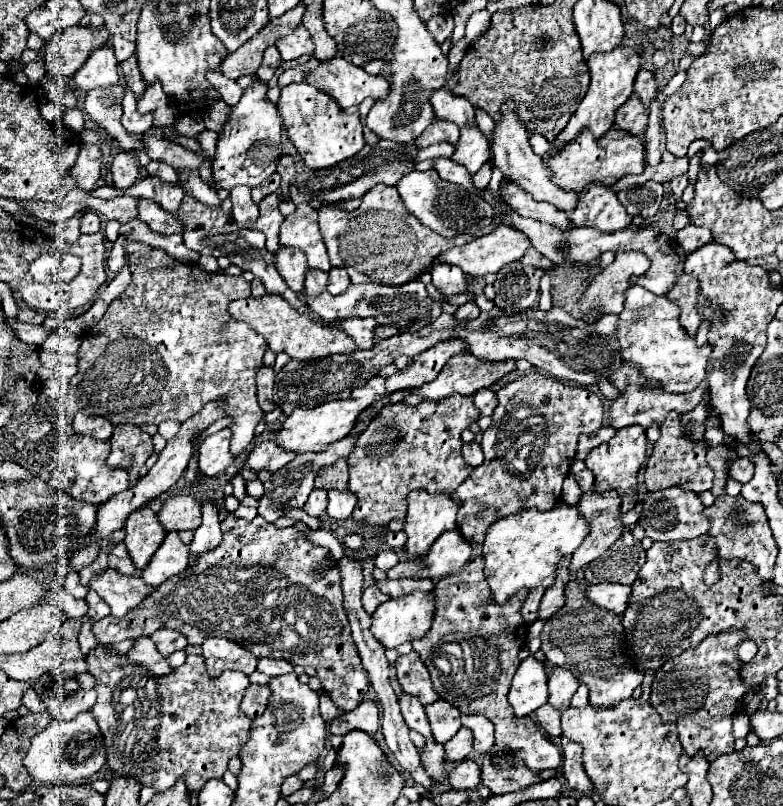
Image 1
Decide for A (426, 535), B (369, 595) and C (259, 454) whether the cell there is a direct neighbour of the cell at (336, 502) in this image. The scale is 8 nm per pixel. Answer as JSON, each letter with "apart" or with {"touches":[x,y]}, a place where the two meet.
{"A":"apart","B":"apart","C":"apart"}

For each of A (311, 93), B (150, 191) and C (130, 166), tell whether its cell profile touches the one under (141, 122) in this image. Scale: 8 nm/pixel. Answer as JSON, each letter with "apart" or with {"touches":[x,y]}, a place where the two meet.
{"A":"apart","B":"apart","C":"apart"}

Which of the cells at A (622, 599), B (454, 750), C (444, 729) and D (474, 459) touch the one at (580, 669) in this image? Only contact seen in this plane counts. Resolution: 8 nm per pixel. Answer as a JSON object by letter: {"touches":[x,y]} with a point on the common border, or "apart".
{"A":{"touches":[598,605]},"B":"apart","C":"apart","D":"apart"}

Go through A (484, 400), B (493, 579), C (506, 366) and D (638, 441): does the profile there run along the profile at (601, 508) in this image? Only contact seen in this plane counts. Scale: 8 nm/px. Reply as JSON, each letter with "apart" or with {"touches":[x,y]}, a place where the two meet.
{"A":"apart","B":{"touches":[588,522]},"C":"apart","D":{"touches":[608,491]}}

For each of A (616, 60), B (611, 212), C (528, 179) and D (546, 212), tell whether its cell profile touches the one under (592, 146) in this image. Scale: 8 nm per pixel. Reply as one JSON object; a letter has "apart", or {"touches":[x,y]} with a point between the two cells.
{"A":{"touches":[579,134]},"B":{"touches":[596,182]},"C":{"touches":[558,183]},"D":"apart"}

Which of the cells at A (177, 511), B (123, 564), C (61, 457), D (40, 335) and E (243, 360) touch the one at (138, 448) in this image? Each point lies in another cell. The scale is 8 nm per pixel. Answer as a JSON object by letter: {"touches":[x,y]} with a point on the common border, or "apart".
{"A":"apart","B":"apart","C":{"touches":[117,466]},"D":"apart","E":{"touches":[128,423]}}

